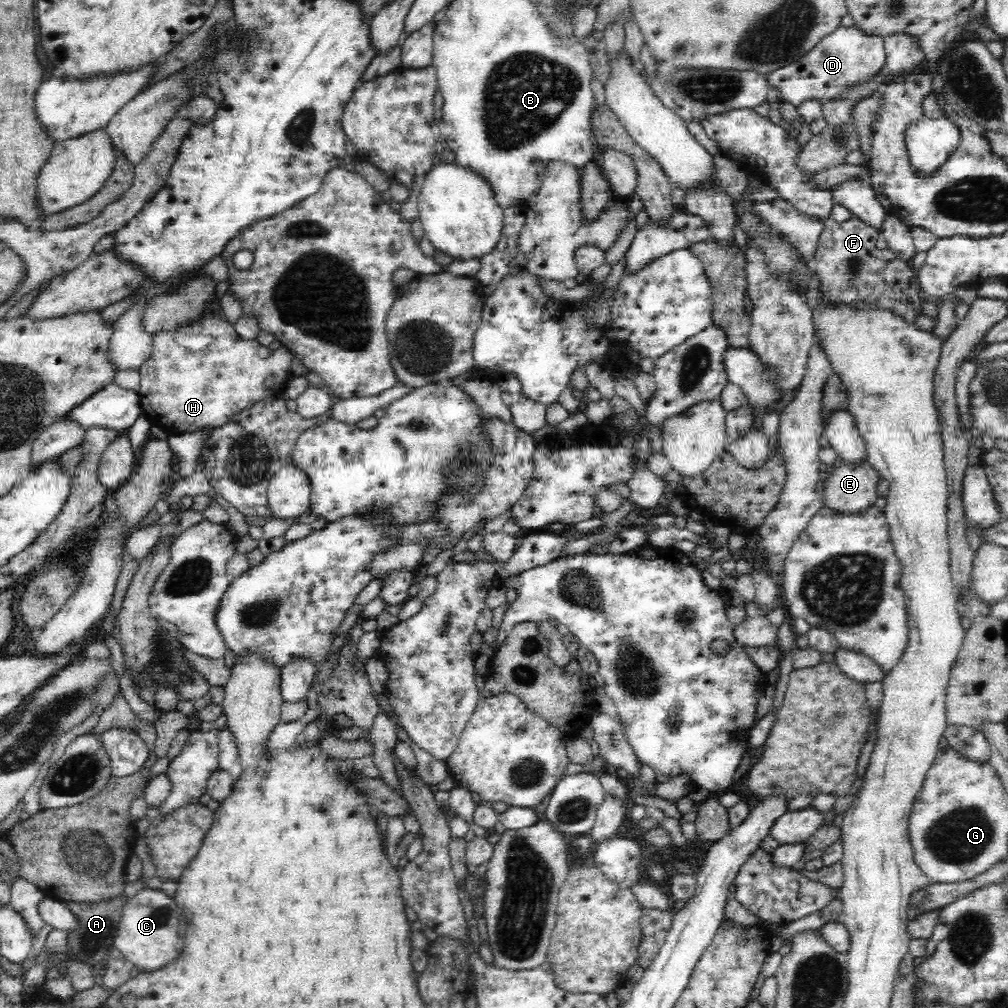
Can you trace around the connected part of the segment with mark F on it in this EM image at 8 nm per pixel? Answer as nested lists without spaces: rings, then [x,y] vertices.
[[[854,216],[842,223],[826,219],[826,228],[815,249],[818,295],[830,302],[890,310],[916,327],[917,317],[923,314],[917,274],[911,264],[899,261],[892,251],[876,248],[878,235],[876,229]]]

